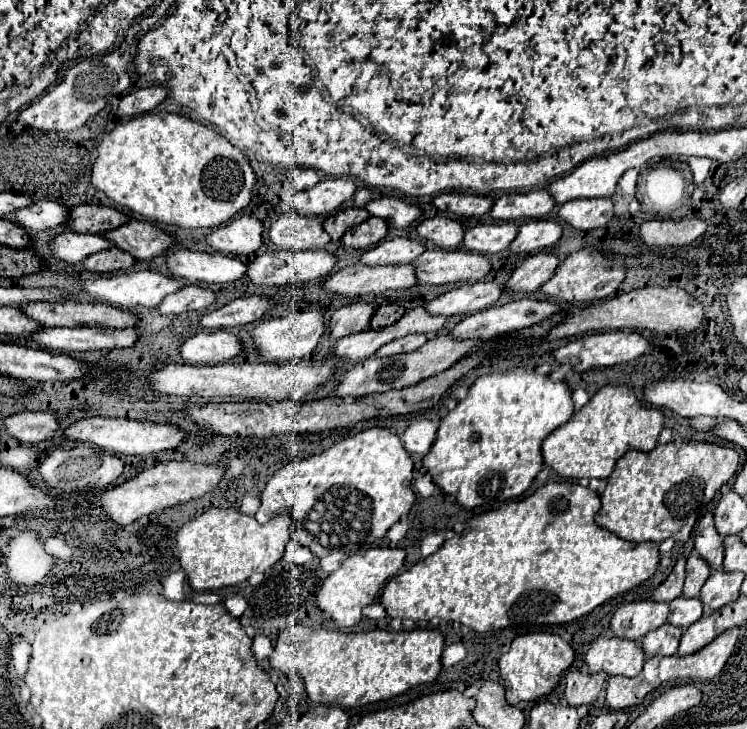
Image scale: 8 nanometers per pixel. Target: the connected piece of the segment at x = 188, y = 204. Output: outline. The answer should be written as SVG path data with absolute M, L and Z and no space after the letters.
M146 113L116 125L98 145L98 159L92 165L92 185L104 191L120 207L148 219L172 219L176 227L218 227L242 211L252 197L256 183L246 155L230 145L214 129L176 113Z

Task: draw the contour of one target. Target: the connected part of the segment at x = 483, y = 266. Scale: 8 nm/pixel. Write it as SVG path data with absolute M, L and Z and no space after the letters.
M426 249L416 261L416 279L424 285L446 283L476 283L490 271L484 255L472 251L444 251Z

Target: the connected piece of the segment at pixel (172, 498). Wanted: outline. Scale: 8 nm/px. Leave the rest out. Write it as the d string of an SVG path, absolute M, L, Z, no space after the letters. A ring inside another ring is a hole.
M188 461L156 463L152 469L136 475L134 479L118 485L114 489L108 489L106 493L92 495L92 501L98 503L112 521L116 521L120 525L130 525L144 515L172 507L176 503L196 499L196 497L204 495L206 491L212 491L218 485L218 481L222 479L222 475L224 475L222 465L194 465Z

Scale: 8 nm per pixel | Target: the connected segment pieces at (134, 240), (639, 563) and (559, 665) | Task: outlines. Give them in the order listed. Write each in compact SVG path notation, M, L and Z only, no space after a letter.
M132 219L126 225L120 225L118 229L106 231L104 237L112 241L114 247L130 253L136 259L152 259L174 243L174 239L166 235L162 229L154 227L148 221L136 219Z
M564 481L564 483L548 483L544 487L540 487L538 491L534 491L530 497L524 497L524 499L511 500L498 507L498 509L492 509L492 511L484 511L484 513L478 513L472 517L472 521L468 523L472 529L472 533L462 533L462 535L454 535L452 539L444 541L444 545L430 557L418 561L414 567L410 567L408 571L392 577L384 591L382 591L382 605L386 607L386 613L390 617L400 617L400 619L414 619L414 621L430 621L434 617L440 617L444 621L460 621L462 625L468 625L470 629L474 631L480 631L480 633L486 633L486 631L498 631L498 629L504 629L504 627L510 627L510 625L520 625L520 623L538 623L538 625L550 625L550 623L568 623L568 621L574 621L586 613L590 613L594 607L602 605L604 601L608 601L610 597L622 593L622 591L628 591L628 589L634 589L636 585L640 585L642 581L646 581L658 567L658 561L660 561L660 553L658 553L658 545L656 543L628 543L620 537L616 537L614 533L610 533L608 529L604 527L598 527L594 517L600 509L600 495L596 491L592 491L590 487L584 487L584 485L578 485L578 483L570 483L570 481Z
M528 633L528 635L518 635L510 651L504 653L498 659L500 667L500 677L506 685L506 697L510 705L520 705L520 703L532 703L544 695L548 695L560 681L562 673L572 665L574 661L574 649L570 643L562 641L554 633Z

